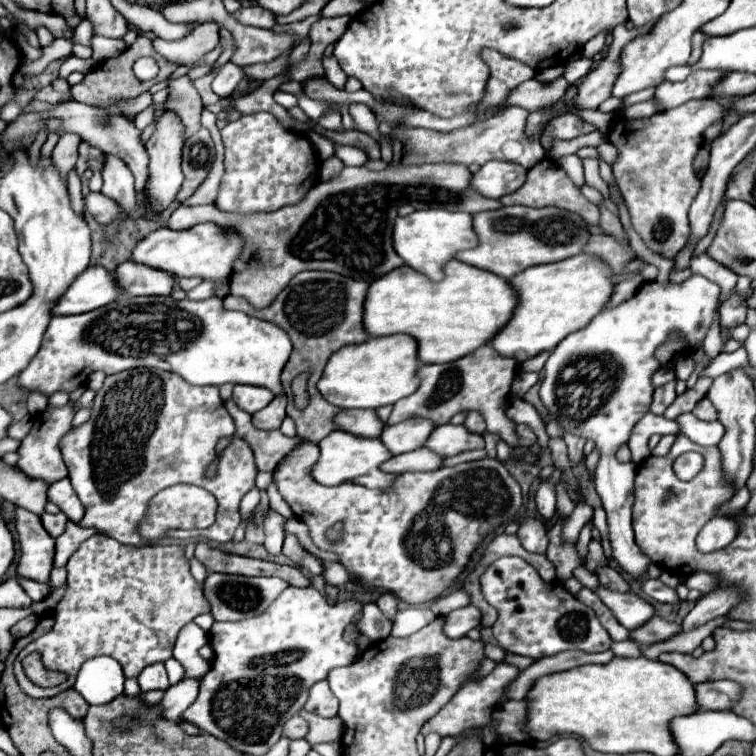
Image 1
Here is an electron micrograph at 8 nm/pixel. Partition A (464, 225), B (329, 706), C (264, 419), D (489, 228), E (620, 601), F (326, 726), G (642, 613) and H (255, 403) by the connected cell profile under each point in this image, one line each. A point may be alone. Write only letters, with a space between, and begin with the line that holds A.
A
B
C
D
E G
F
H

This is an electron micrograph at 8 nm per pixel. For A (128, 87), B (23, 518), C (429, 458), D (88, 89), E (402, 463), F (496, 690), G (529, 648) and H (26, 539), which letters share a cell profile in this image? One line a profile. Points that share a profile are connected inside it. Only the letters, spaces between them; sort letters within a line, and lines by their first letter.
A D
B H
C E
F
G

